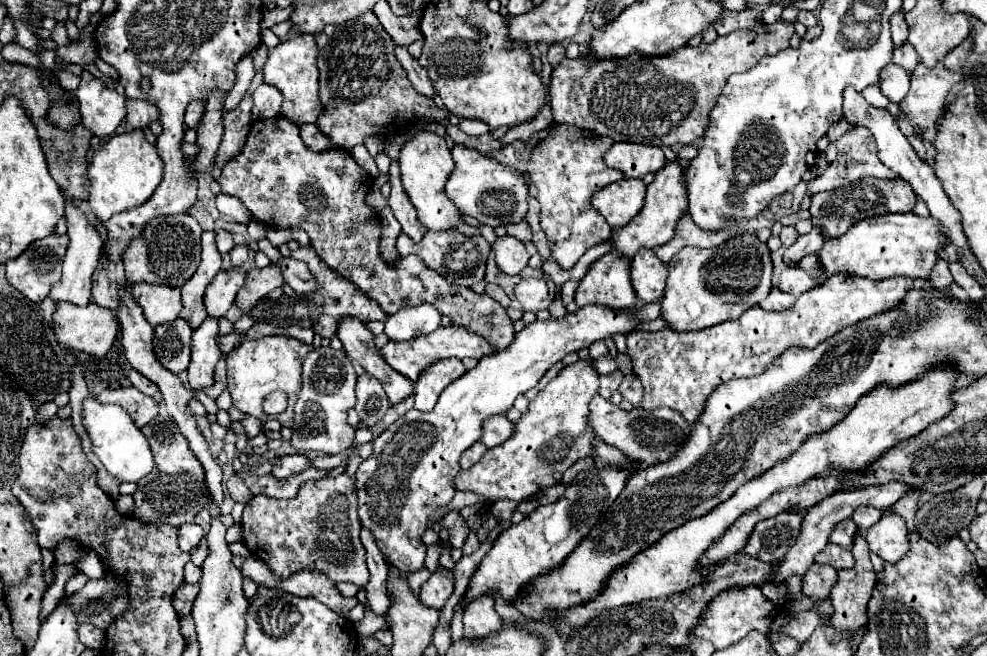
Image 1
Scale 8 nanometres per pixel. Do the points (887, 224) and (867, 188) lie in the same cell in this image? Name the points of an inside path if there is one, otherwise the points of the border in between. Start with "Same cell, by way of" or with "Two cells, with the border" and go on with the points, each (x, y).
Two cells, with the border (824, 241), (840, 238), (851, 226), (855, 225), (855, 222), (863, 221), (865, 218), (890, 213), (912, 213)

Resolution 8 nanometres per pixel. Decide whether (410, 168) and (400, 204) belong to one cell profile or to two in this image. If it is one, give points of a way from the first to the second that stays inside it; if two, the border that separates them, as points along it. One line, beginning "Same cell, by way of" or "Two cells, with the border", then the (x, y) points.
Two cells, with the border (398, 160), (403, 188), (411, 199), (413, 206), (417, 209), (419, 222), (428, 231)

